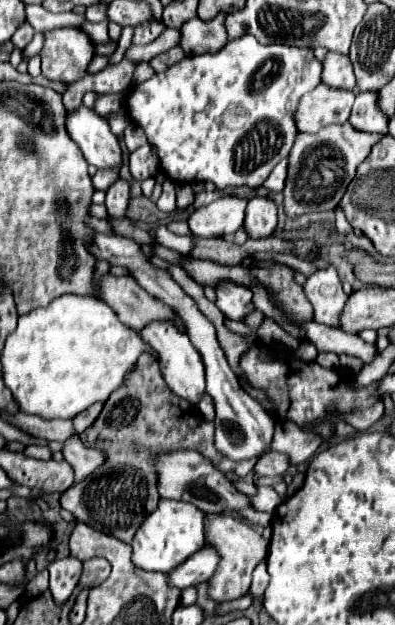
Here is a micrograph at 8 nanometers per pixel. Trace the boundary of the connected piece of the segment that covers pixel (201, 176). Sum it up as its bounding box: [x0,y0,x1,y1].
[127,35,323,189]

